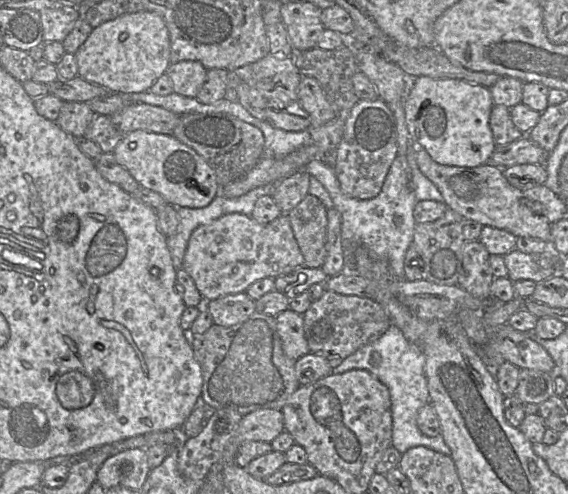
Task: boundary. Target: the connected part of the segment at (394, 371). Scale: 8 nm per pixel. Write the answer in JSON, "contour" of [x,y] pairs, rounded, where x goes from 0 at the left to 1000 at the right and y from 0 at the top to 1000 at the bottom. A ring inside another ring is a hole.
{"contour":[[[688,656],[681,670],[662,690],[646,696],[607,725],[600,737],[585,747],[585,757],[634,747],[655,755],[683,787],[688,806],[690,893],[692,903],[706,919],[717,911],[746,903],[776,919],[792,923],[792,909],[776,879],[754,885],[741,877],[734,862],[736,836],[755,816],[755,794],[748,757],[748,721],[736,698],[720,692],[708,670]],[[655,713],[667,715],[671,729],[665,739],[651,733]]]}

